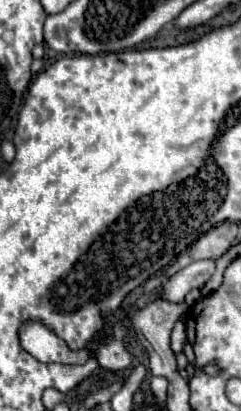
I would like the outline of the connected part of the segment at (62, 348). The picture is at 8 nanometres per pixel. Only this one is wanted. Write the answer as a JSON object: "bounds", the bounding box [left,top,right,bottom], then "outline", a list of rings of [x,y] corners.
{"bounds":[19,320,93,364],"outline":[[[27,320],[19,328],[19,342],[25,352],[35,356],[39,362],[65,362],[65,364],[85,364],[93,354],[83,348],[71,352],[67,344],[43,322]]]}

